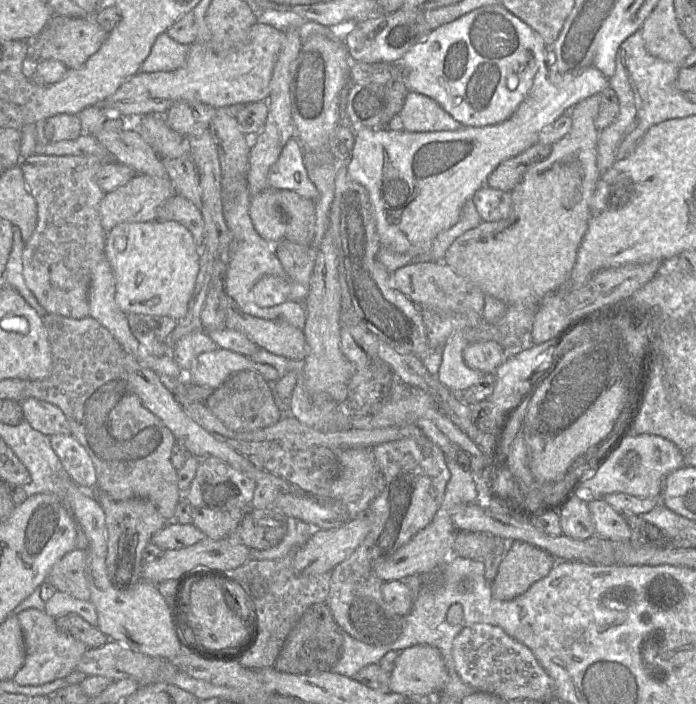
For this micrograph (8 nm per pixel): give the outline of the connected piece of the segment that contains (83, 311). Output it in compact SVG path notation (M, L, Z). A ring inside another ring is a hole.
M32 155L18 165L38 210L36 228L23 248L23 277L26 286L47 314L58 314L76 320L89 316L91 273L95 264L105 256L107 236L100 220L100 203L106 193L96 180L96 173L103 164L96 156Z

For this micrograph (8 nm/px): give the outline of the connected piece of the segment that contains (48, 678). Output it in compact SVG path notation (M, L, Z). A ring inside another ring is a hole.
M29 608L16 617L23 632L26 654L23 666L13 677L15 683L21 686L38 686L65 678L76 670L82 655L89 649L83 642L60 631L55 625L55 618L45 611Z

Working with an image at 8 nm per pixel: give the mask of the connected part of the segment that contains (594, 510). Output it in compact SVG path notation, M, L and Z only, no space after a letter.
M604 499L588 502L595 527L595 535L612 541L629 540L632 532L623 515L613 509Z

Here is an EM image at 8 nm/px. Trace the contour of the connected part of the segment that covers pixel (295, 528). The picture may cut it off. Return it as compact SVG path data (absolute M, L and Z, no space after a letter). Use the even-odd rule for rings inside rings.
M286 517L287 532L276 546L265 550L250 550L250 559L277 559L284 557L292 548L301 547L314 533L315 528L293 517Z

